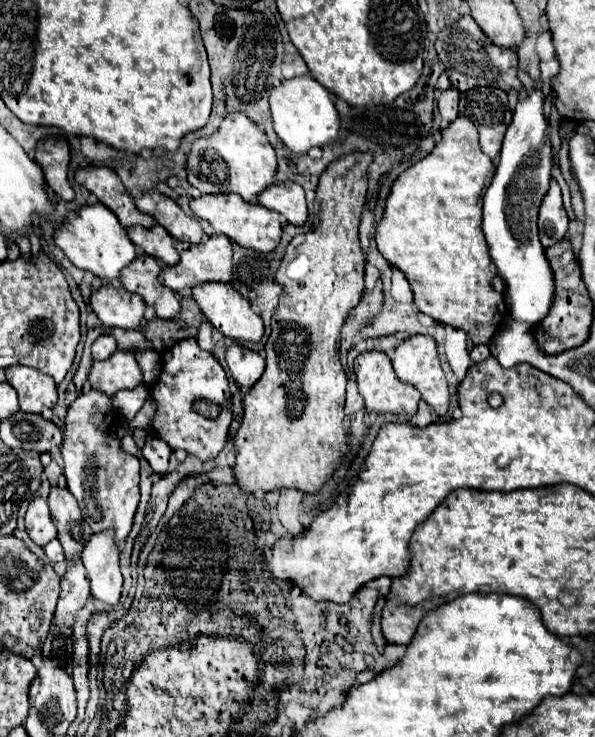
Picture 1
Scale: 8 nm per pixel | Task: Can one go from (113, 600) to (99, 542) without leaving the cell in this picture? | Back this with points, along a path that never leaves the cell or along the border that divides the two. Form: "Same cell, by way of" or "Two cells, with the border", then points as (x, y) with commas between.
Same cell, by way of (112, 598)

